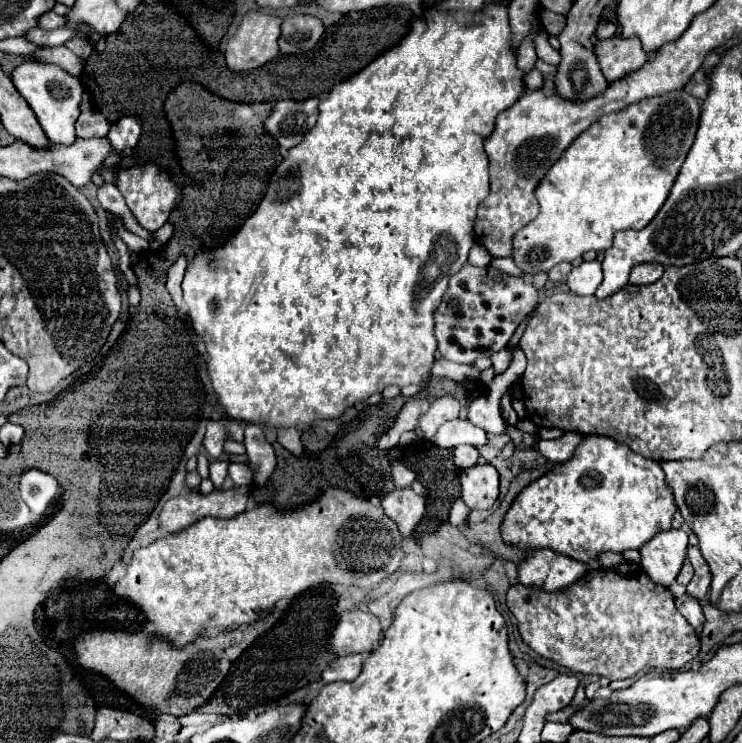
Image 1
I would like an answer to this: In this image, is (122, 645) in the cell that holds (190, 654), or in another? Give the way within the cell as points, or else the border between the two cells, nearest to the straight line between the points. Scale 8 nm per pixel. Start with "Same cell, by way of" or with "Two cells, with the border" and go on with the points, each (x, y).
Same cell, by way of (154, 668)

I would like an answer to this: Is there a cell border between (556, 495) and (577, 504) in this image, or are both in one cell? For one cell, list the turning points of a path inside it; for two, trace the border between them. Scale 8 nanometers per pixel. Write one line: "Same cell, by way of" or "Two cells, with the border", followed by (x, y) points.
Same cell, by way of (566, 497)

